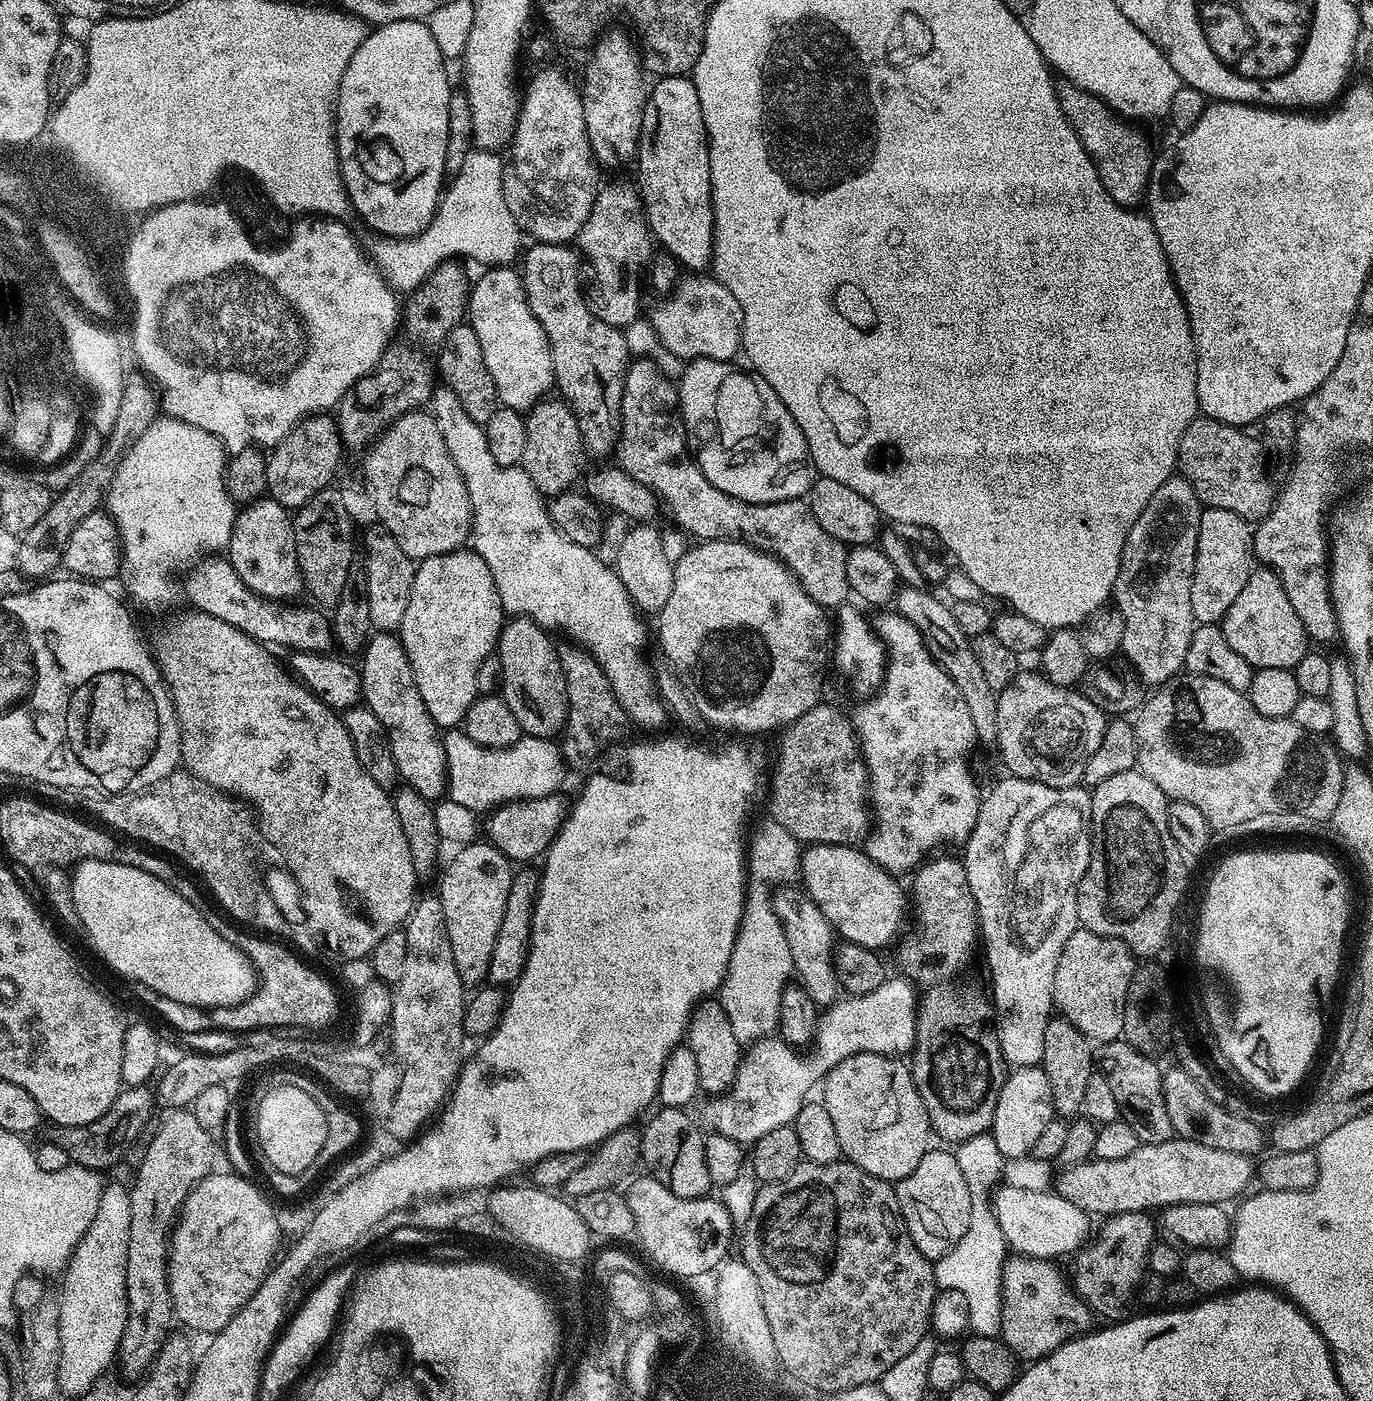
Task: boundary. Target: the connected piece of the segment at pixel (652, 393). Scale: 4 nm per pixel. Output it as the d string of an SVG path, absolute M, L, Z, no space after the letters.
M636 358L628 366L620 411L620 441L614 449L619 467L649 488L663 511L665 508L672 515L682 531L697 536L697 541L741 539L783 560L821 608L836 610L849 603L846 545L818 526L818 518L803 499L751 504L711 484L690 451L690 433L680 413L680 389L654 360Z

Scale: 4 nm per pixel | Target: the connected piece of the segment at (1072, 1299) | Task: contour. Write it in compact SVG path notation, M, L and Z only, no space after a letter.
M1012 1258L1004 1267L1003 1279L1003 1309L1002 1309L1002 1340L1009 1351L1016 1358L1024 1362L1035 1362L1044 1356L1049 1356L1058 1346L1067 1340L1081 1335L1093 1327L1094 1313L1075 1291L1070 1289L1069 1281L1059 1272L1056 1266L1032 1266L1028 1268L1029 1261L1024 1258Z

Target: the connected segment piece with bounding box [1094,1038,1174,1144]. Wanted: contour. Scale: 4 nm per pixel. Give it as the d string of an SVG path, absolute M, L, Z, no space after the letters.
M1123 1038L1099 1045L1094 1060L1110 1084L1111 1093L1120 1107L1119 1119L1130 1125L1139 1143L1157 1144L1173 1139L1170 1114L1166 1114L1166 1100L1162 1094L1161 1065L1156 1065L1149 1053L1139 1052Z

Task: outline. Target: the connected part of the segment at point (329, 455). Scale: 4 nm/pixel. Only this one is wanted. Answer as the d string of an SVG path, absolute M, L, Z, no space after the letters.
M328 414L308 416L267 453L267 495L277 500L282 507L298 510L303 504L308 504L310 498L314 498L314 494L333 483L332 475L340 464L342 441L339 423L330 417Z

